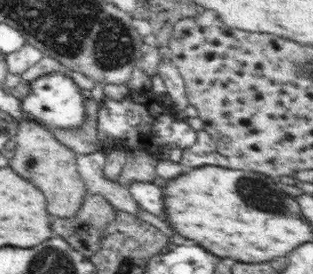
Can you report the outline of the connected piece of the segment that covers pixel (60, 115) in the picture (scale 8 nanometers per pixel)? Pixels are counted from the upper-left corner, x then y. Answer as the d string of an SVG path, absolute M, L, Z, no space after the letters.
M52 72L36 78L30 83L30 92L20 102L21 112L29 118L33 118L36 123L53 128L80 128L87 125L88 116L86 116L86 107L84 107L84 98L86 93L82 91L76 82L66 74Z

